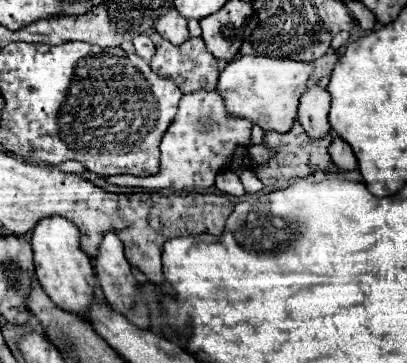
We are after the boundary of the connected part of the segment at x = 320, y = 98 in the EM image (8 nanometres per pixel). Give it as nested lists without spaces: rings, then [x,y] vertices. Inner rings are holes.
[[[320,84],[308,86],[300,98],[298,122],[312,138],[322,138],[330,130],[328,110],[330,110],[330,92]]]

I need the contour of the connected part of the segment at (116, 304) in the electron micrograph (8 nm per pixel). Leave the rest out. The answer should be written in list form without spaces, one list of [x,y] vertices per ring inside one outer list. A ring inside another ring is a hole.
[[[106,232],[102,236],[98,254],[94,256],[94,272],[96,272],[96,278],[100,282],[104,296],[108,298],[108,304],[112,304],[112,308],[116,308],[116,312],[124,312],[124,316],[128,316],[128,320],[134,320],[134,324],[138,328],[148,328],[148,308],[136,290],[138,280],[132,274],[130,262],[124,256],[124,246],[122,246],[120,238],[116,236],[116,232]]]

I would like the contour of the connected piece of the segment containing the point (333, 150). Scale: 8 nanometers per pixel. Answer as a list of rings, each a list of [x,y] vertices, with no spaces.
[[[334,136],[328,152],[330,152],[332,162],[334,162],[340,170],[356,170],[356,156],[354,156],[352,148],[350,148],[342,138]]]

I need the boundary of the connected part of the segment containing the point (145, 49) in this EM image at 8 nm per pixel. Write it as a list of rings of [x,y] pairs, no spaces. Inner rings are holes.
[[[138,34],[132,42],[134,42],[134,48],[136,48],[136,54],[138,54],[140,58],[144,58],[146,62],[150,62],[152,56],[154,56],[154,52],[156,52],[150,36],[148,36],[148,34]]]

